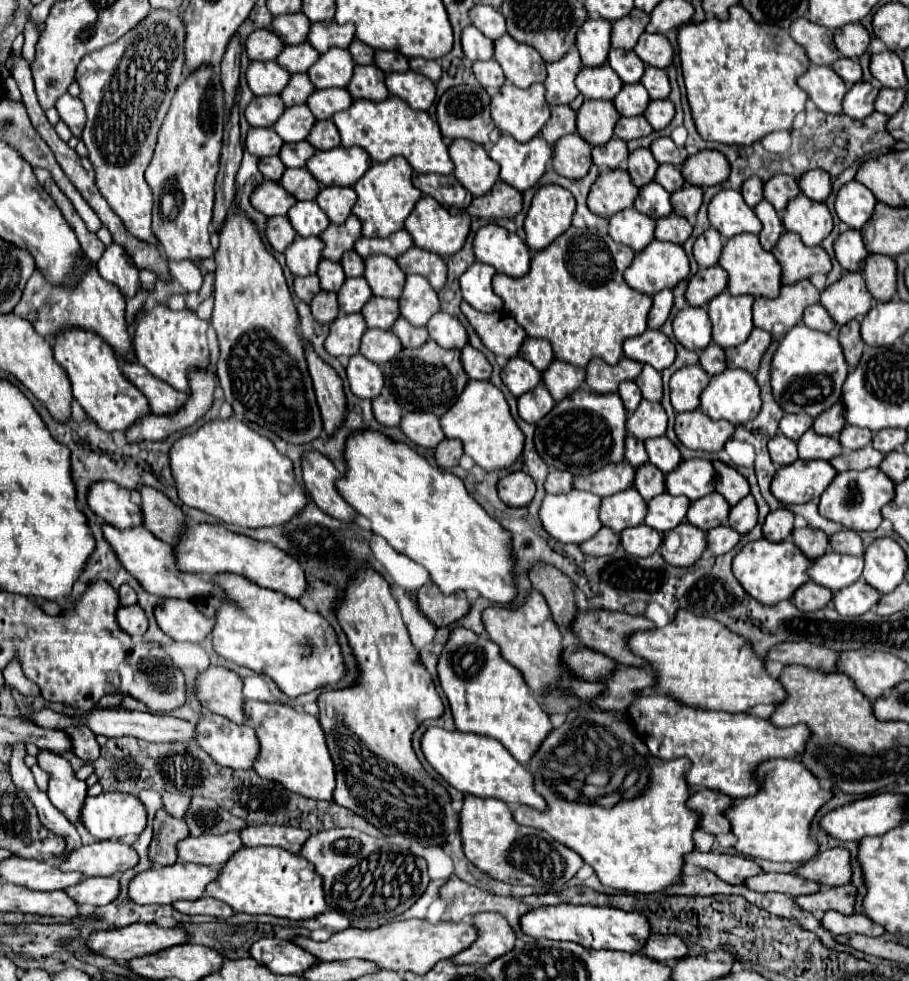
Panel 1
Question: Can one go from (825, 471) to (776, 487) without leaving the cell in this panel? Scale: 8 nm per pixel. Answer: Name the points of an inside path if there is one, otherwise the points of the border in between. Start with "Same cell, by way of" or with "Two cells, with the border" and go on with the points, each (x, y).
Same cell, by way of (807, 473), (780, 486)

